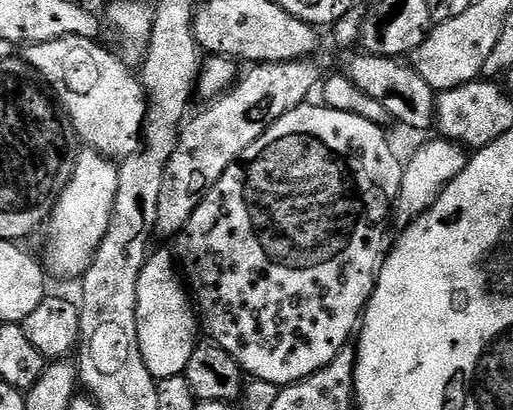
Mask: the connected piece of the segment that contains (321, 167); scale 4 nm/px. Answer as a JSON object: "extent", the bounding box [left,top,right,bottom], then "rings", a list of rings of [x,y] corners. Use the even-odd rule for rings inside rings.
{"extent":[175,105,402,389],"rings":[[[302,105],[291,109],[251,149],[247,149],[236,163],[233,163],[219,177],[215,189],[203,197],[203,205],[191,213],[191,221],[183,228],[180,235],[176,236],[175,259],[187,280],[188,290],[195,300],[196,310],[199,312],[199,323],[212,342],[217,343],[231,357],[237,359],[238,365],[246,376],[262,379],[265,383],[274,383],[274,388],[280,389],[290,383],[298,383],[315,373],[319,373],[345,347],[350,346],[355,332],[365,314],[365,306],[377,284],[377,272],[380,271],[383,256],[387,251],[385,243],[385,222],[390,222],[395,211],[397,194],[401,188],[402,160],[397,160],[389,139],[385,136],[386,128],[379,123],[372,123],[355,113],[343,113],[324,105],[309,107]]]}

